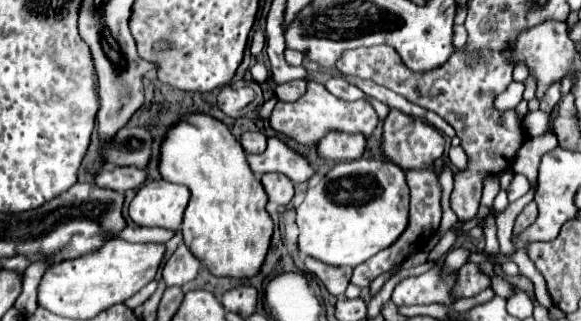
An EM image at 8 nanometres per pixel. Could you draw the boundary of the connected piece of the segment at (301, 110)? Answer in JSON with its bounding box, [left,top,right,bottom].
[270,82,378,146]

